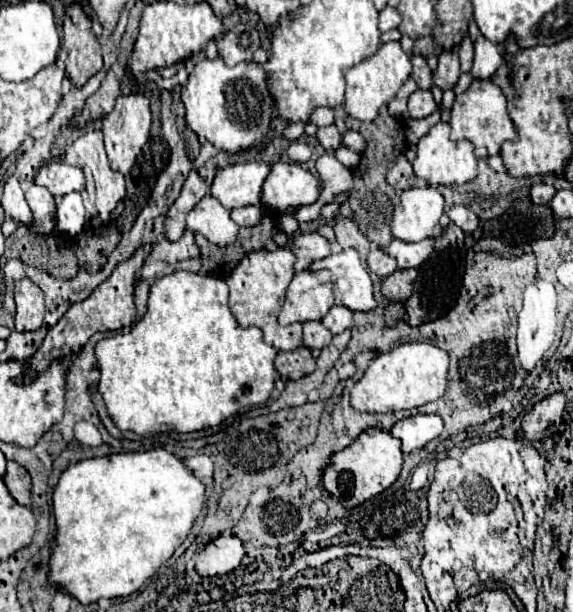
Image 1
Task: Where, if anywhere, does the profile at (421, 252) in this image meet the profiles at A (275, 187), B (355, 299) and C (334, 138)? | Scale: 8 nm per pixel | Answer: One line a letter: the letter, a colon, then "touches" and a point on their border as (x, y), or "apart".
A: apart
B: apart
C: apart

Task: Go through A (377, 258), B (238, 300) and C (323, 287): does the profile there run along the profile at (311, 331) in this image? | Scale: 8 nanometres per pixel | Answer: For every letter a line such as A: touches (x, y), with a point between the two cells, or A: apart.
A: apart
B: touches (302, 333)
C: touches (312, 320)

